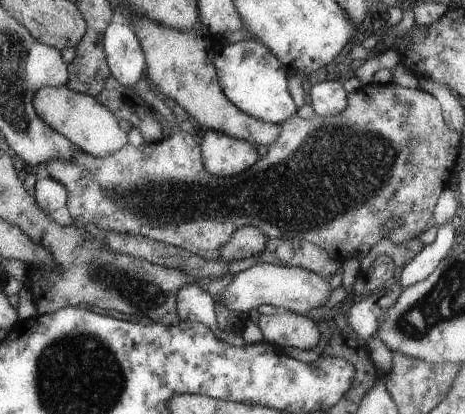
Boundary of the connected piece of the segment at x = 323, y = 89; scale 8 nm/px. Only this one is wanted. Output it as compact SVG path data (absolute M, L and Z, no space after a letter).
M341 80L319 82L310 89L309 93L317 116L334 116L348 107L347 91Z

